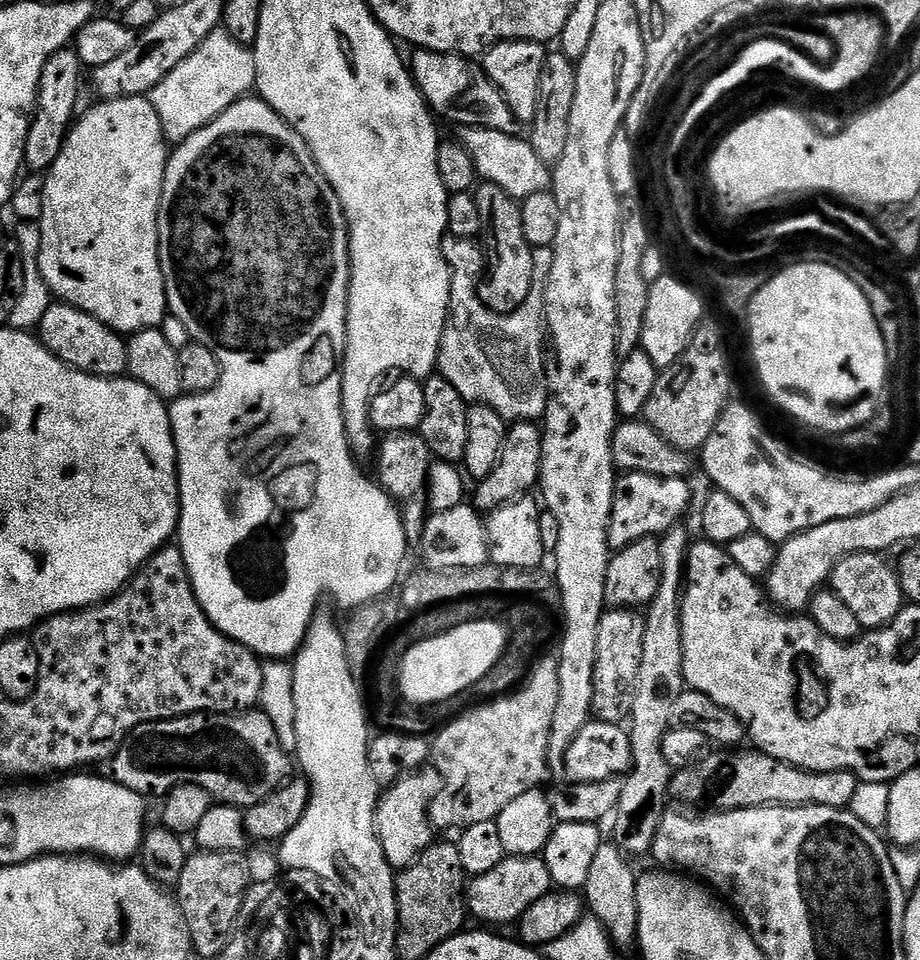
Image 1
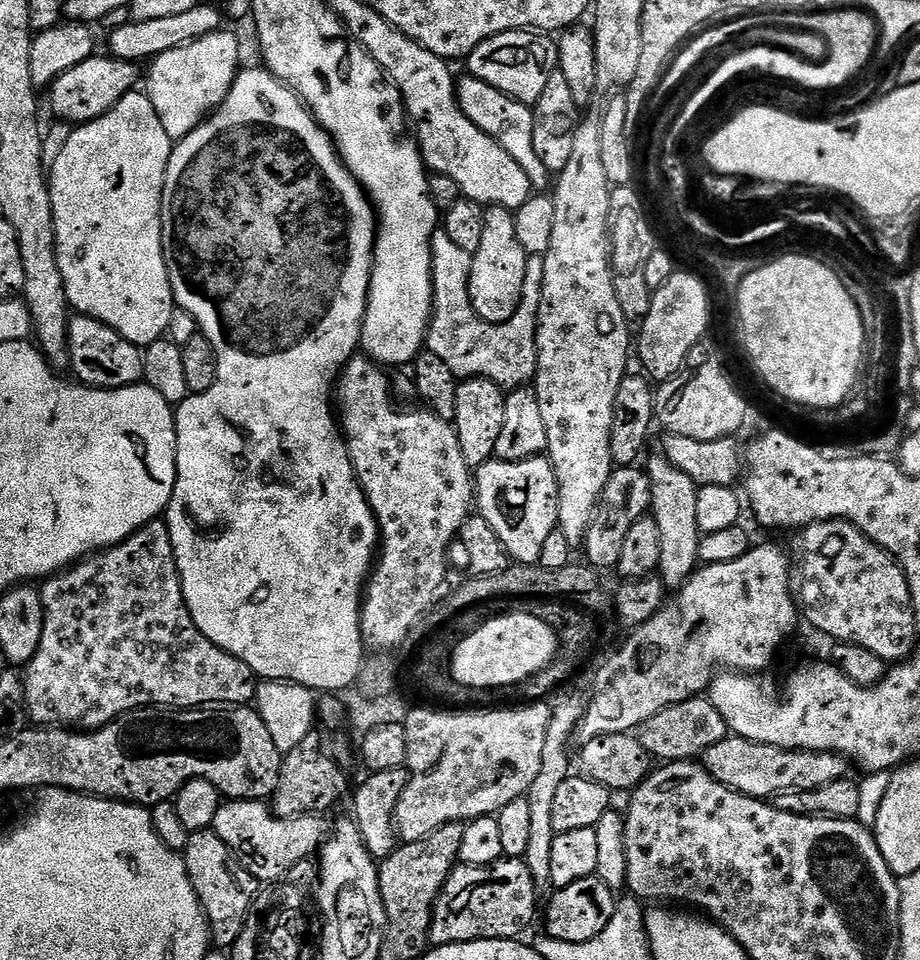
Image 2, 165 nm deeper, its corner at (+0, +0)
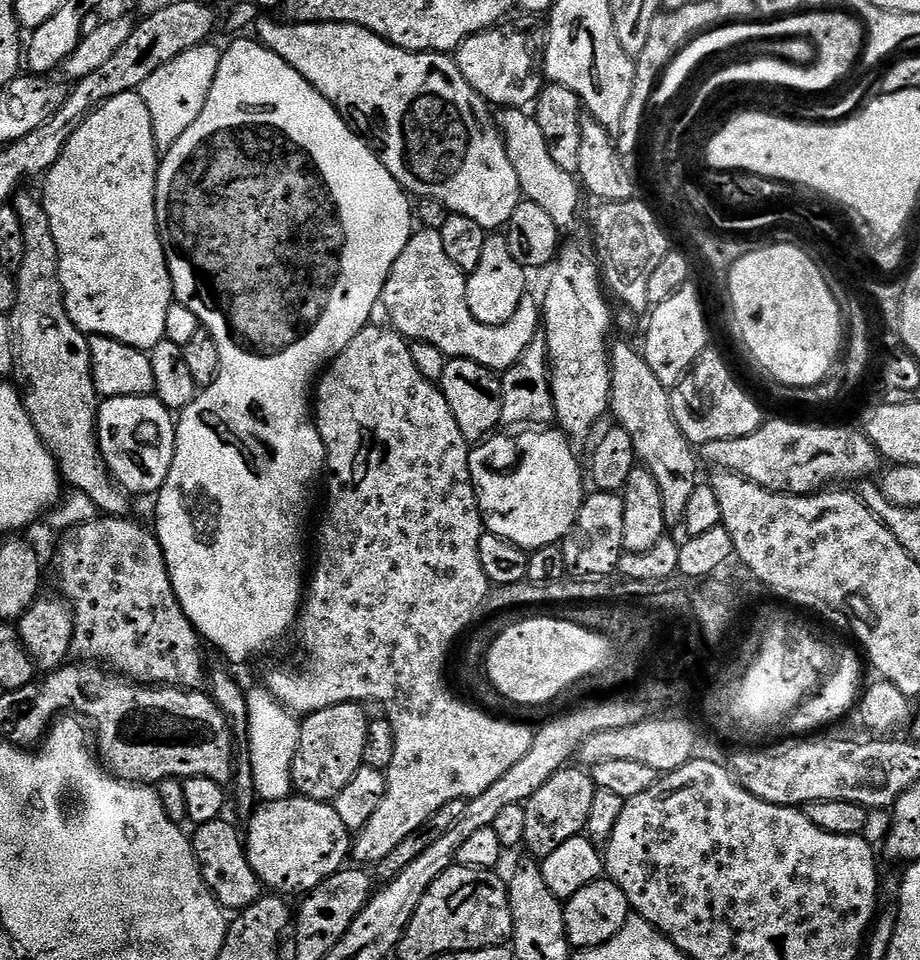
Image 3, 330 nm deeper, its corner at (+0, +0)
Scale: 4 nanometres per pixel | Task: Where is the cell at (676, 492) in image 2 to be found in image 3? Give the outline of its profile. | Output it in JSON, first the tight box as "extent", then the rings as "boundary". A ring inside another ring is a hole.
{"extent":[611,344,698,525],"boundary":[[[620,344],[611,349],[612,366],[612,403],[611,415],[616,415],[615,423],[624,428],[634,442],[636,459],[650,474],[654,474],[654,482],[658,482],[658,490],[662,490],[662,510],[665,525],[683,525],[686,506],[694,495],[698,483],[696,464],[698,456],[694,446],[678,430],[678,422],[674,422],[672,397],[670,390],[658,382],[654,370],[645,362],[643,355],[636,352],[628,344]]]}

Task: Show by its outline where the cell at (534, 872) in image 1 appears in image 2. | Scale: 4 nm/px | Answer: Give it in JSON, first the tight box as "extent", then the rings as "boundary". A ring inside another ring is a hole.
{"extent":[430,858,538,944],"boundary":[[[501,858],[486,866],[470,866],[460,864],[450,874],[450,878],[442,886],[432,911],[432,925],[430,934],[431,943],[461,944],[475,940],[515,940],[523,937],[523,932],[532,924],[532,919],[537,919],[536,895],[538,889],[534,878],[530,874],[528,864],[522,858]]]}

